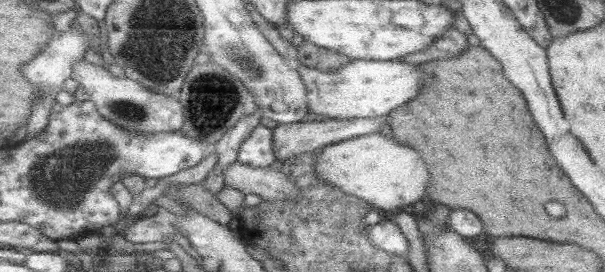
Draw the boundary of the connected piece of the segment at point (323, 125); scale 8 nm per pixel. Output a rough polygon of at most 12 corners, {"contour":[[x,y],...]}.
{"contour":[[383,119],[278,124],[274,152],[282,165],[304,153],[379,131]]}

